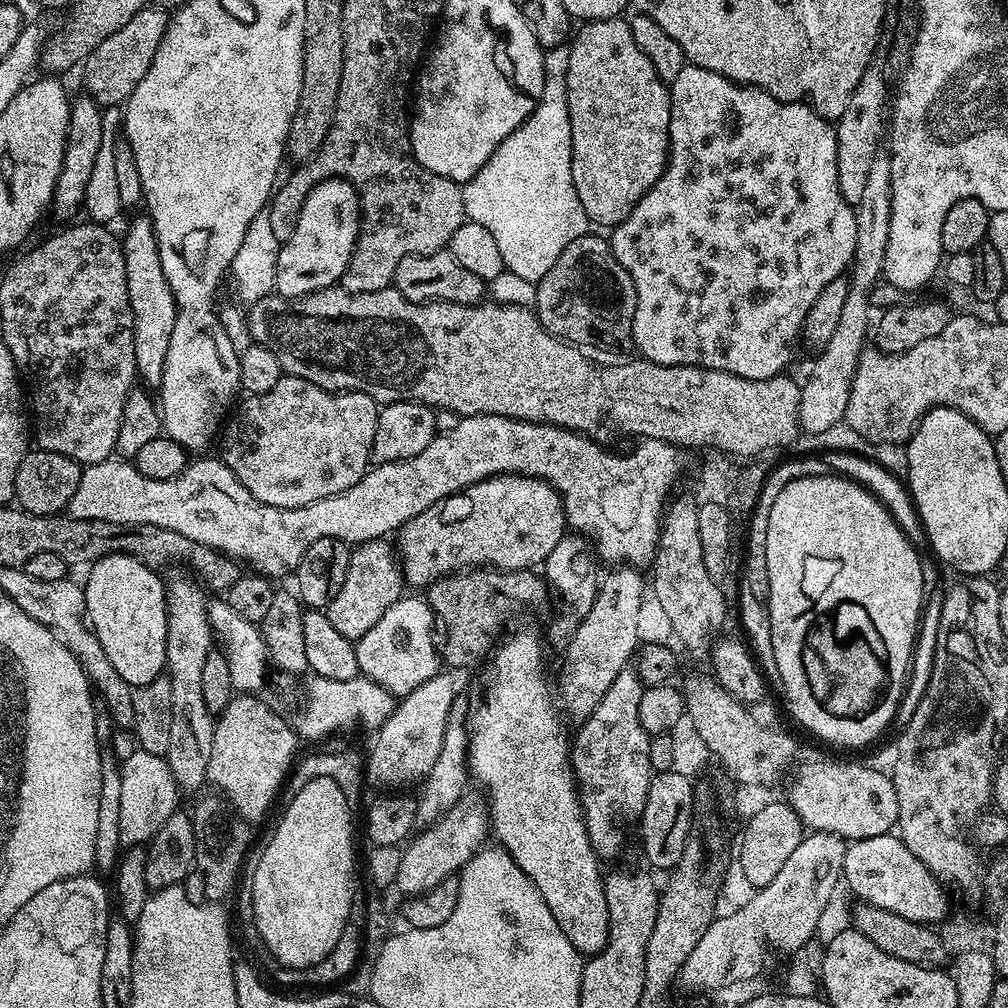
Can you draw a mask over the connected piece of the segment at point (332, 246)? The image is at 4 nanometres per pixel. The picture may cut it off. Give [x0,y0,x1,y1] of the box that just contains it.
[275,180,360,298]

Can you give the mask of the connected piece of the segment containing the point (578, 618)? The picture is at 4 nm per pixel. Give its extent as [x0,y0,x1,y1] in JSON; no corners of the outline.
[542,534,600,648]

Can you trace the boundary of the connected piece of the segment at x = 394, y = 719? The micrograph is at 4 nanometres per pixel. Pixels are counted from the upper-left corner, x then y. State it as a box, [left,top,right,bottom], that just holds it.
[366,674,457,790]

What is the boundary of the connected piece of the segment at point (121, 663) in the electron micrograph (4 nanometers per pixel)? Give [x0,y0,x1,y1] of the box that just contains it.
[82,554,168,689]

